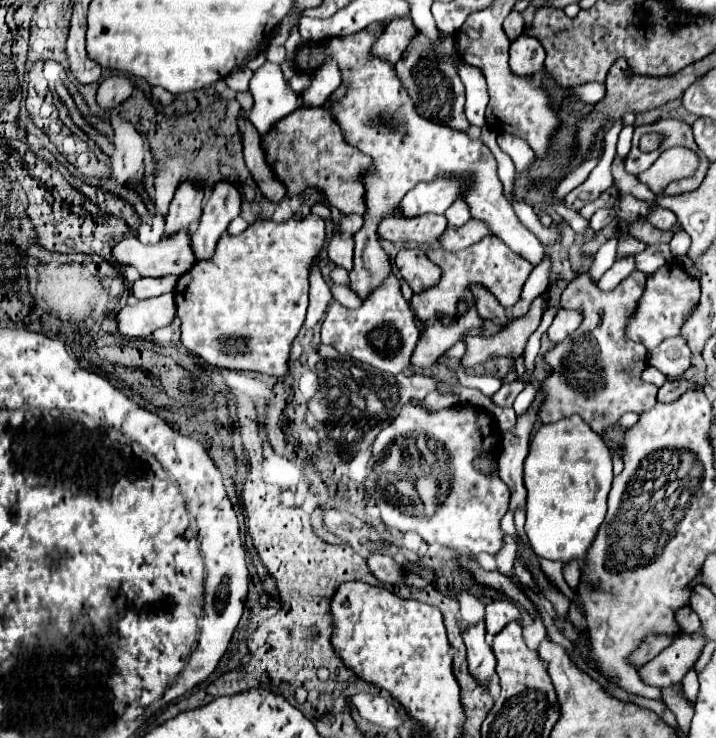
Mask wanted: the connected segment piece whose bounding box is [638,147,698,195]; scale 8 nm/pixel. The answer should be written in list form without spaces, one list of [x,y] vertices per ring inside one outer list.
[[[670,147],[666,149],[656,163],[638,175],[638,181],[648,185],[654,195],[662,195],[670,181],[694,175],[698,167],[698,155],[686,147]]]

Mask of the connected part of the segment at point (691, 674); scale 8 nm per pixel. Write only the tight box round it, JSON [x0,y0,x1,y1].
[682,667,698,701]

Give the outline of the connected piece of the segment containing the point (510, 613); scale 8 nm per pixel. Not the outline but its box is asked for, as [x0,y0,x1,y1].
[486,598,520,645]

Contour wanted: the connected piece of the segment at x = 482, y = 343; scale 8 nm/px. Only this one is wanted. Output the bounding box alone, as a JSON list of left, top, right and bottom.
[462,293,548,367]

